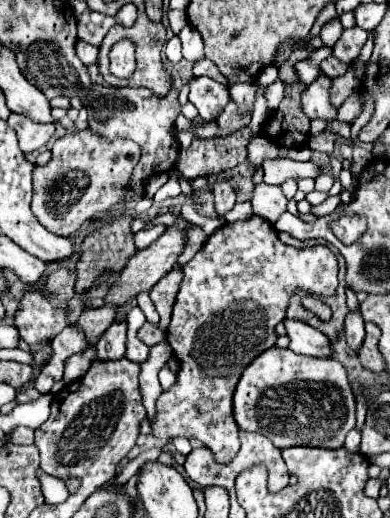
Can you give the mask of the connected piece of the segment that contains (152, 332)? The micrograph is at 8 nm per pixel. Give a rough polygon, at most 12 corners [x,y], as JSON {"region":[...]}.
{"region":[[144,323],[138,337],[146,345],[156,345],[166,339],[158,325]]}

